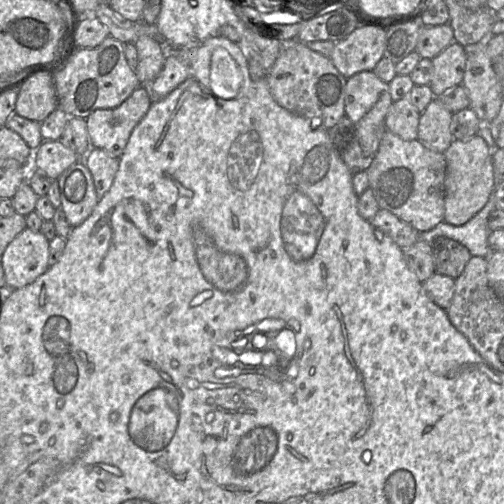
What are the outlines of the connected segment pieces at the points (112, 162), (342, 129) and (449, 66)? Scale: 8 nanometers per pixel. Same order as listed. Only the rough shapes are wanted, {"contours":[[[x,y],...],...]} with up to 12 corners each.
{"contours":[[[91,147],[84,158],[98,201],[111,187],[119,158]],[[346,115],[327,131],[351,173],[366,171],[375,154],[362,151]],[[456,41],[432,59],[434,97],[462,84],[467,49]]]}

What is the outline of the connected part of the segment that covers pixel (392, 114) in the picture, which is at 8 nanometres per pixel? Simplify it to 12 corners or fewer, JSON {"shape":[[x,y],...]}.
{"shape":[[405,97],[391,104],[384,126],[403,140],[418,138],[420,115]]}

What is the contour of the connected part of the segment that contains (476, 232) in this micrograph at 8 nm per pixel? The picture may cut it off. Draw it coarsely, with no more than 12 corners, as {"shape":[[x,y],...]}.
{"shape":[[492,192],[484,207],[460,226],[440,222],[419,232],[430,243],[443,236],[464,245],[471,256],[487,258]]}

